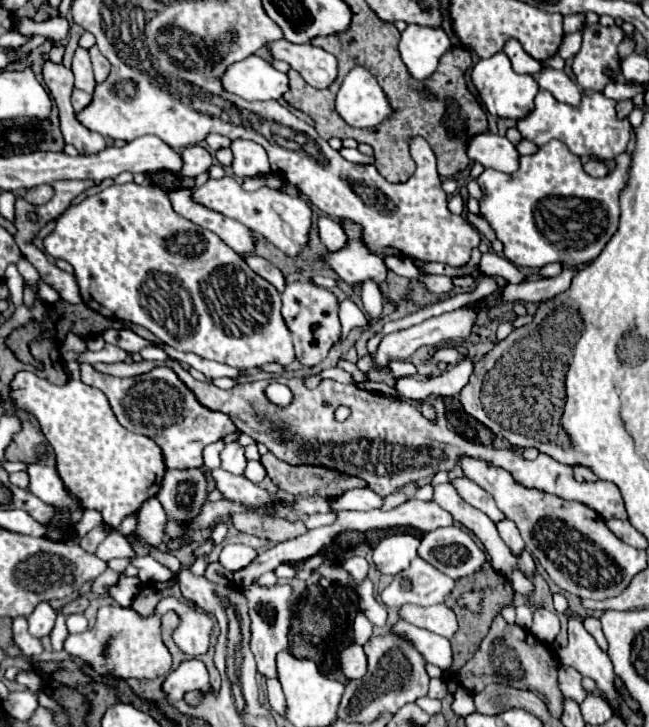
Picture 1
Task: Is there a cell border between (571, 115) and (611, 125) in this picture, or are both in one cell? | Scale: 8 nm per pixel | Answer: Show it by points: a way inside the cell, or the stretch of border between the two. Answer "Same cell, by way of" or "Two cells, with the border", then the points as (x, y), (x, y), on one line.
Same cell, by way of (592, 117)

